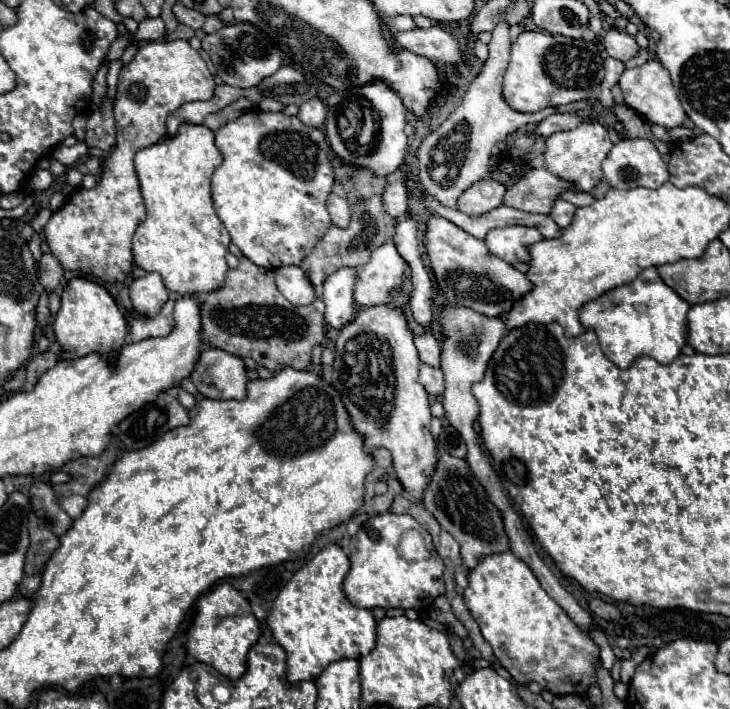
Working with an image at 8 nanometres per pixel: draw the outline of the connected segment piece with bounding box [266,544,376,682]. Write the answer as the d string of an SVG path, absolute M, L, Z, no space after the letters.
M336 544L322 548L280 590L266 618L276 642L286 650L288 682L316 680L320 672L342 658L362 658L376 644L376 620L370 610L356 608L342 590L350 560Z

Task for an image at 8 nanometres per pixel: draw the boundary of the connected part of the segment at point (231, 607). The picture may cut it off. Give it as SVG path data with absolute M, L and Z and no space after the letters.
M218 584L204 592L196 602L196 618L188 632L188 654L212 666L222 676L236 680L246 672L246 656L260 636L260 626L248 600L230 584Z

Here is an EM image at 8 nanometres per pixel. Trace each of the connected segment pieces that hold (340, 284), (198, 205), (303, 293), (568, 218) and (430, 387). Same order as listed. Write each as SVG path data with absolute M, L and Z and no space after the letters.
M338 268L324 280L322 300L326 304L326 324L342 328L354 318L354 280L356 268Z
M182 122L174 138L164 138L136 152L134 164L146 204L146 220L134 232L134 262L146 272L158 272L164 286L174 294L212 292L222 286L228 272L224 256L230 234L216 216L210 196L210 176L222 160L214 146L214 132L204 124L190 122Z
M282 266L276 270L276 286L294 306L312 304L318 294L300 266Z
M558 200L552 208L552 214L550 218L560 226L560 228L566 228L572 220L574 220L574 212L576 212L576 206L566 202L566 200Z
M420 364L420 378L418 378L418 382L434 398L442 396L442 392L444 392L444 374L442 374L440 368L432 368L428 364Z

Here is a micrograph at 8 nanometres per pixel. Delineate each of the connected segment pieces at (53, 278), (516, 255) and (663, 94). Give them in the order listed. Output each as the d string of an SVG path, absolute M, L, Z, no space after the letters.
M44 254L40 260L40 284L48 292L54 292L62 288L62 278L64 278L64 270L60 262L52 254Z
M508 226L508 228L494 228L486 236L488 250L502 258L508 264L516 262L530 262L530 246L544 240L544 236L536 228L526 226Z
M648 60L642 66L624 70L624 74L620 78L620 88L624 92L624 102L630 108L634 108L640 116L644 116L650 124L658 124L666 130L682 126L682 122L686 118L686 112L684 112L680 100L678 100L678 94L672 86L668 70L664 70L664 66L660 66L658 60Z

